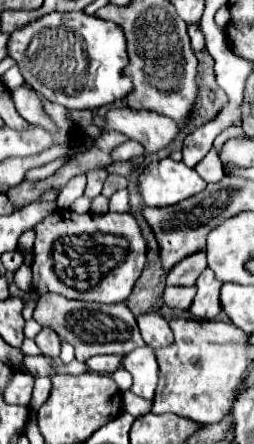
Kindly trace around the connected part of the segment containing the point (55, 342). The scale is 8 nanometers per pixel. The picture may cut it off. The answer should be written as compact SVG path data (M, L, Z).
M42 329L38 335L36 335L36 345L40 347L40 351L42 351L42 355L46 355L46 357L52 357L52 359L56 359L56 357L60 357L60 339L58 339L58 335L52 331L52 329Z

